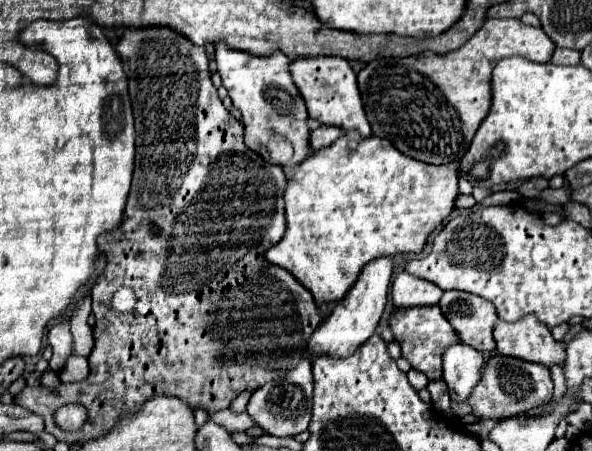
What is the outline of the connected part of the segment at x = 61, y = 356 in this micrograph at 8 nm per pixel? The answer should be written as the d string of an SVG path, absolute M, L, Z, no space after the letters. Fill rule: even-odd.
M58 323L48 331L48 343L54 351L52 359L50 359L50 369L58 371L62 367L62 363L66 363L66 359L72 355L74 349L74 339L70 333L70 325L68 323Z

